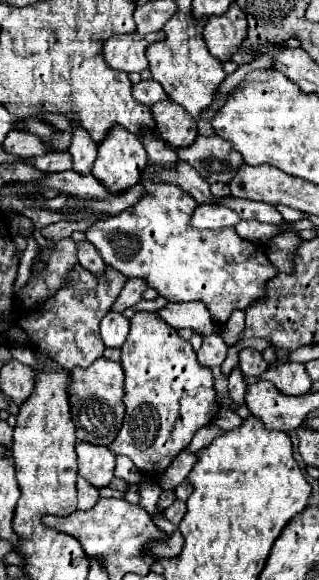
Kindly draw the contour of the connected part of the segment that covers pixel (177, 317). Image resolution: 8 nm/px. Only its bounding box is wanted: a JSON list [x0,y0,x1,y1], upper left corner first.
[158,302,221,336]

